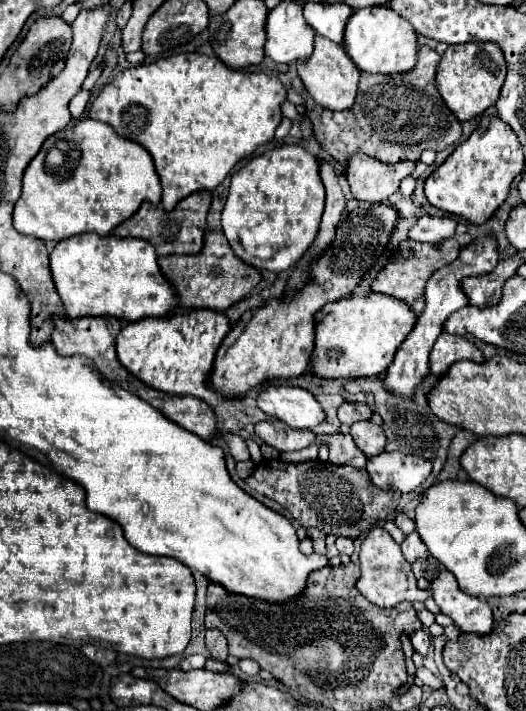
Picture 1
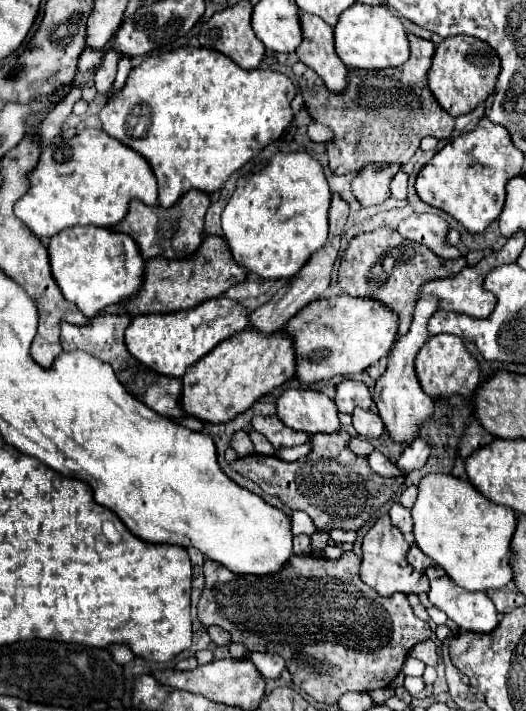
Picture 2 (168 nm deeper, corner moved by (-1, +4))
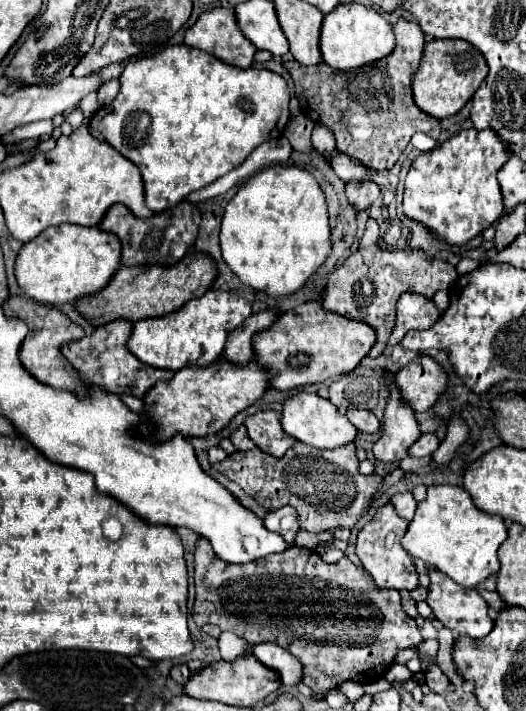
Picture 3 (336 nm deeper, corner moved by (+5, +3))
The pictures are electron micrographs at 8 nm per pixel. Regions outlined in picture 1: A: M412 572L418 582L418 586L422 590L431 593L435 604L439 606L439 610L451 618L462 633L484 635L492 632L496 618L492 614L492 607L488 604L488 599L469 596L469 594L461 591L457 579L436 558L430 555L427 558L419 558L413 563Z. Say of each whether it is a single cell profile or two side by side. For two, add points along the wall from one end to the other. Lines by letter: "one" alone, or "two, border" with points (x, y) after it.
A: one

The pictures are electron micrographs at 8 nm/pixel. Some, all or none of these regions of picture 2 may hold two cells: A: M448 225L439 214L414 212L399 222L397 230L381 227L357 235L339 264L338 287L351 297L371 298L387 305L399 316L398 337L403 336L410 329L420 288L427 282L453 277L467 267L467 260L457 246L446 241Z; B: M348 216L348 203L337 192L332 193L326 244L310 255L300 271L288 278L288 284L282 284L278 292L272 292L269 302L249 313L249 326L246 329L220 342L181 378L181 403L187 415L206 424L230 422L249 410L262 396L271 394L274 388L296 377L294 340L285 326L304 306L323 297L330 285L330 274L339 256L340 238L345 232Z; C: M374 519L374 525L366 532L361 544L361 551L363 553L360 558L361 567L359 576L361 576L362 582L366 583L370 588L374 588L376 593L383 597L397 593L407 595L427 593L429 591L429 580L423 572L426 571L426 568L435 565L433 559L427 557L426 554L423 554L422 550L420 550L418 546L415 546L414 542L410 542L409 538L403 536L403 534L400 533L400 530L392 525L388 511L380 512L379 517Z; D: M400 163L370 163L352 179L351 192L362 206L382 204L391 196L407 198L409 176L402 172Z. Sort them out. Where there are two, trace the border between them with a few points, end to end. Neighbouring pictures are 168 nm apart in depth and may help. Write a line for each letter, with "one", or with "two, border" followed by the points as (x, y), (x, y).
A: two, border (396, 230), (404, 237), (422, 243), (440, 257), (455, 258), (461, 255)
B: two, border (249, 325), (265, 333), (284, 329)
C: two, border (411, 542), (406, 552), (407, 561), (422, 573)
D: two, border (401, 171), (391, 178), (391, 195)

